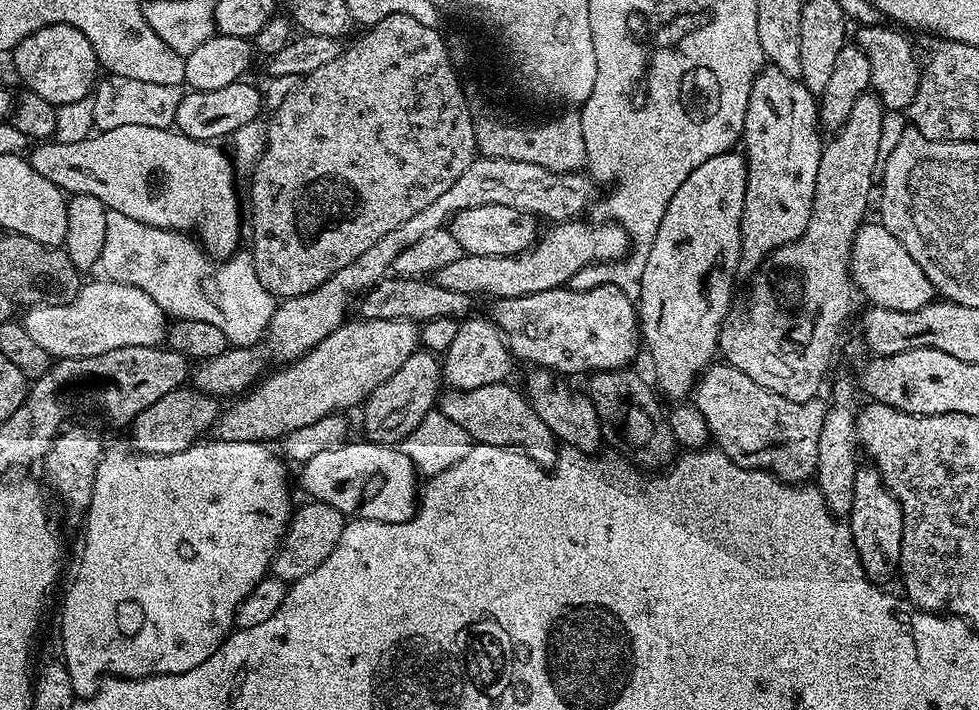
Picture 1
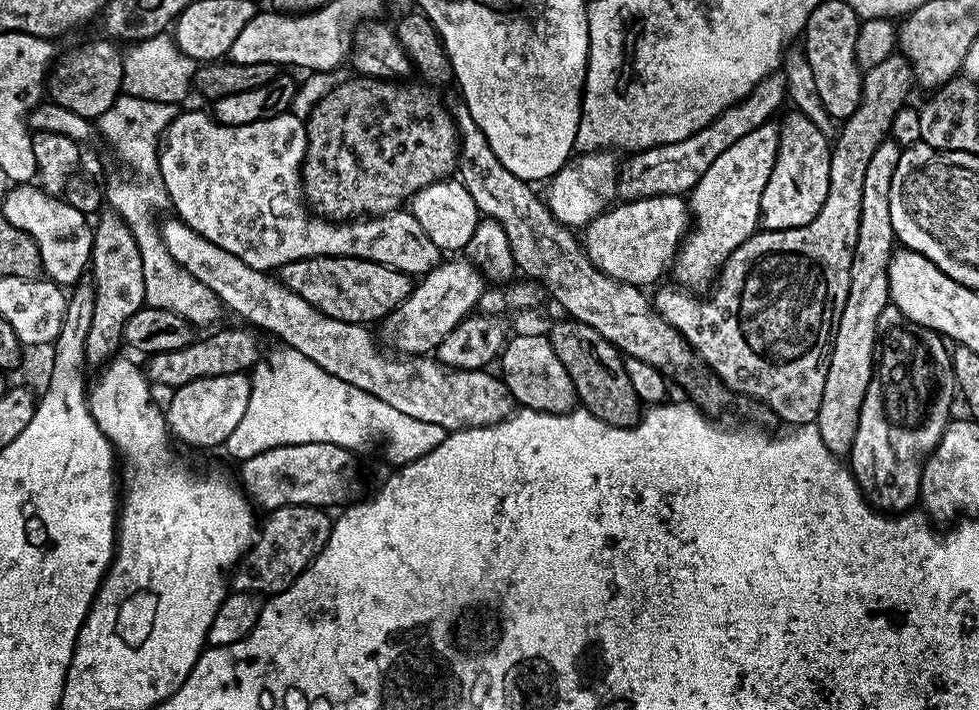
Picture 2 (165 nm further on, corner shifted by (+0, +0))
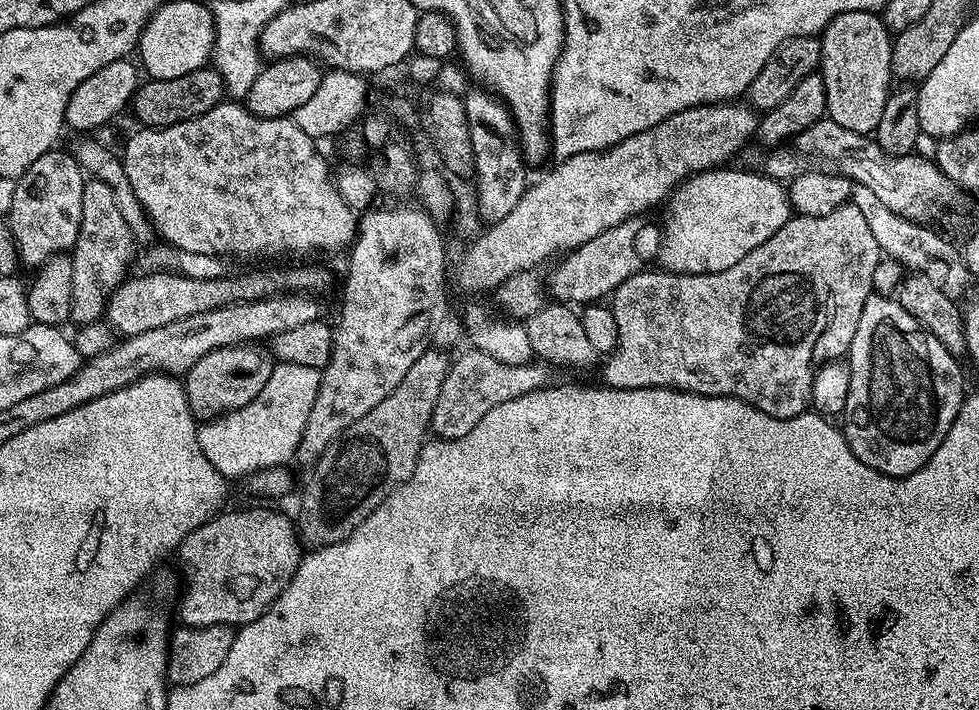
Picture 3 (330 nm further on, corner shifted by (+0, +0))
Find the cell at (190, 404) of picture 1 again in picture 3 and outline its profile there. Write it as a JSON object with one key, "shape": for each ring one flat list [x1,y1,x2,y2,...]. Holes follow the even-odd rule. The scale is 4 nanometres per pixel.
{"shape":[[256,342,231,344,230,346,222,346,218,350,210,350,210,354,198,358,198,362,194,362,194,366,190,366,190,370,183,373,182,376,184,393,190,402,192,415,201,421,211,420,254,402,254,398,258,398,258,393,262,391,262,386,266,386,266,382,270,382,273,367,274,357,271,351]]}

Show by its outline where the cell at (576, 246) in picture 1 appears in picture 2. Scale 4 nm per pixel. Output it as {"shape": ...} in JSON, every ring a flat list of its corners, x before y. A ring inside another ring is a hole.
{"shape":[[684,196,625,200,584,225,582,247,590,262,602,274,627,284,645,286,662,279,664,272,666,276,689,228,690,213]]}

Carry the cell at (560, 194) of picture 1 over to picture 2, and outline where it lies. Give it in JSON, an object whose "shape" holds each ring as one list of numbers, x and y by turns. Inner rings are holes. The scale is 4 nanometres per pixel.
{"shape":[[773,74,762,78,758,86,746,98,725,110,714,122,710,122,698,134,690,134,690,138,682,138,682,142,660,144,657,148,641,148,633,151,628,164,621,163,616,178,616,195,621,201,641,200,651,196,684,196,691,193,693,186,710,170,714,158,722,154,722,150,730,150,738,138,750,134,750,130,758,130,758,126,769,123,772,115,786,104,788,95,787,82,783,75]]}

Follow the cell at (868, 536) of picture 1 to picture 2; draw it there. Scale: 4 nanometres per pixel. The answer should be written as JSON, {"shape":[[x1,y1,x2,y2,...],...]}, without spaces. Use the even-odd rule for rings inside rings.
{"shape":[[891,306,884,308,876,331,876,361,870,386,866,386,866,398,858,418,858,434,854,434,850,453,850,467,869,504,889,514,899,514,909,511,919,501,925,456,938,446,948,421,953,419,952,399,955,396,957,398,958,389,945,337,910,322,902,310]]}

